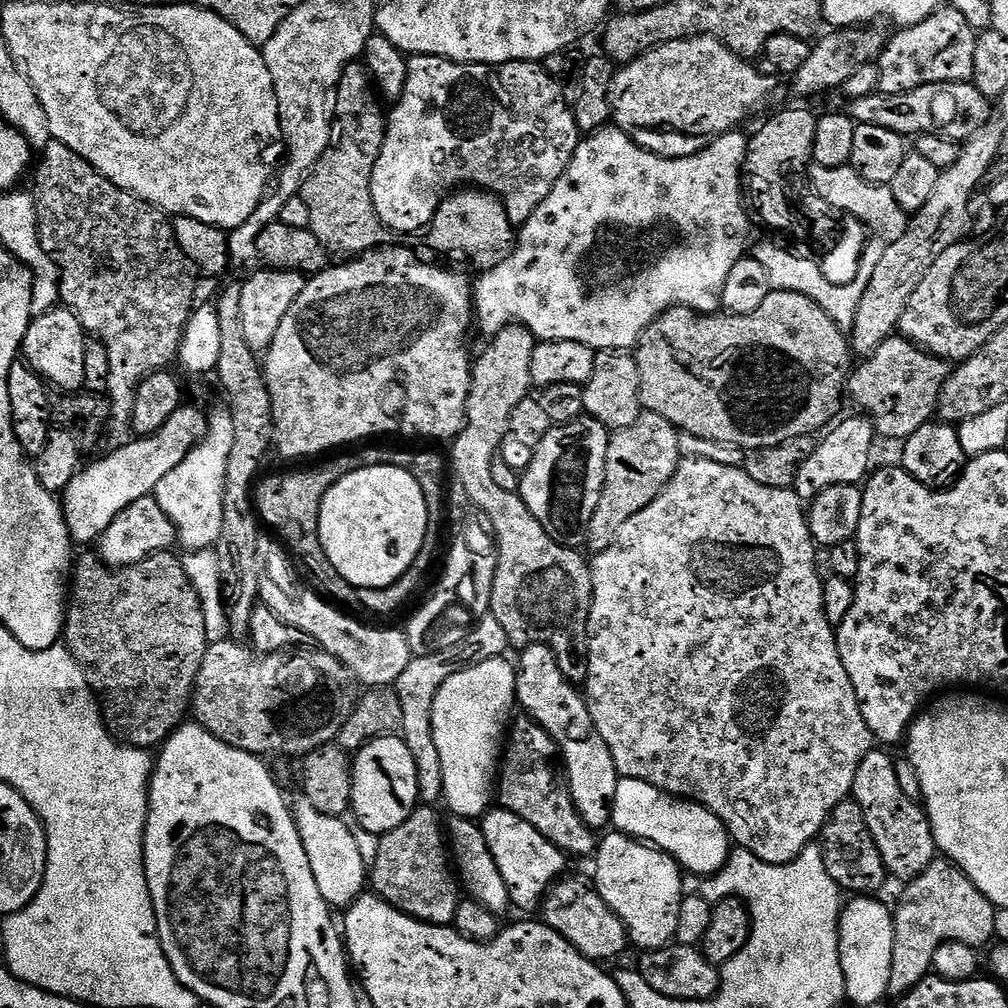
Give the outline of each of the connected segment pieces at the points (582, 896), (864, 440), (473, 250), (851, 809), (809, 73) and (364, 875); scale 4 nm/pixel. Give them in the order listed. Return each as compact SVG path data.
M570 876L557 880L549 888L548 895L542 901L543 923L549 924L562 938L566 938L566 942L570 942L570 946L577 948L587 960L605 962L604 960L622 955L630 948L626 926L620 921L618 914L614 914L614 910L606 906L606 902L589 881L587 884L576 876Z
M856 414L853 420L842 420L827 433L829 436L817 446L816 452L810 453L801 462L794 483L794 491L801 501L811 502L818 494L822 494L822 490L826 490L826 486L859 485L860 479L867 474L868 459L872 456L872 447L878 441L875 423L864 414Z
M464 188L451 193L440 203L434 218L428 225L424 238L430 249L440 252L458 252L472 258L481 271L489 272L508 256L514 240L514 225L509 220L508 208L500 197L484 189Z
M849 798L834 806L819 834L818 843L822 862L826 862L826 874L830 874L845 893L872 896L879 893L876 891L884 883L889 883L888 868L882 862L882 850L878 850L878 842L874 842L874 834L870 834L870 826L866 826L866 814L862 814L862 806L858 806L856 800Z
M857 26L828 30L828 33L825 31L812 44L810 58L806 58L802 70L798 70L795 76L791 77L790 84L793 90L800 96L818 96L822 92L830 92L834 88L842 87L846 82L849 83L854 70L873 63L884 51L886 36L883 36L876 28L879 27Z
M297 800L297 804L294 804L296 825L306 850L306 858L310 858L310 870L314 870L314 882L318 882L318 890L328 905L336 910L347 909L365 891L370 876L369 865L362 858L358 842L354 842L341 817L318 814L318 810L314 810L308 800Z

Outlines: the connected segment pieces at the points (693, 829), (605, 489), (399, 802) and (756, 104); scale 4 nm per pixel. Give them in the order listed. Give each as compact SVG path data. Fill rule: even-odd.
M622 778L618 782L611 827L662 849L678 861L685 873L693 872L696 876L711 878L728 861L728 827L709 808L704 808L694 800L672 796L641 780Z
M645 411L630 426L613 431L608 442L608 454L606 460L606 482L602 486L602 498L598 498L598 507L594 509L594 518L590 518L588 527L587 547L592 547L593 553L606 550L614 538L618 538L618 530L638 514L638 510L646 510L654 498L674 478L676 467L680 465L680 438L681 433L664 416L659 416L650 411Z
M399 736L372 740L355 753L352 762L351 811L360 817L362 826L381 837L401 826L418 807L418 770L406 742Z
M687 36L649 48L617 71L612 79L611 123L647 152L666 158L686 158L704 149L703 136L715 138L739 129L751 112L758 111L775 94L776 84L777 77L762 74L755 63L731 52L718 38Z

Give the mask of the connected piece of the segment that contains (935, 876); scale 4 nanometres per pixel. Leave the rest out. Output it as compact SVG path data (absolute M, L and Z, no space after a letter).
M937 858L933 860L922 874L918 874L913 880L907 881L903 885L904 893L900 896L900 901L894 904L894 958L892 959L892 969L890 970L890 986L888 996L899 998L906 995L914 986L918 986L933 971L932 963L934 954L938 954L938 946L946 942L962 942L969 944L971 948L979 949L980 944L991 945L996 931L994 930L994 918L996 917L996 905L991 904L986 897L976 887L974 882L947 858Z

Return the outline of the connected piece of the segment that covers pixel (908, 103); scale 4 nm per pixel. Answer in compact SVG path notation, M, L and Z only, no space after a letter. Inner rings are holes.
M951 80L918 86L902 94L886 94L873 90L869 96L860 96L852 105L847 105L846 111L857 124L883 126L884 129L894 130L894 134L905 138L929 132L932 136L949 136L952 140L963 142L981 126L980 103L982 97L975 84Z

